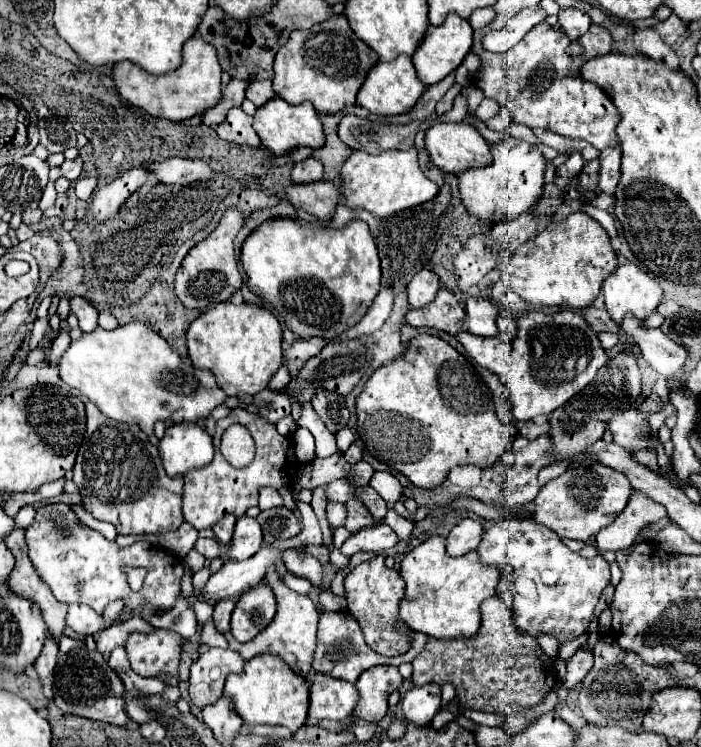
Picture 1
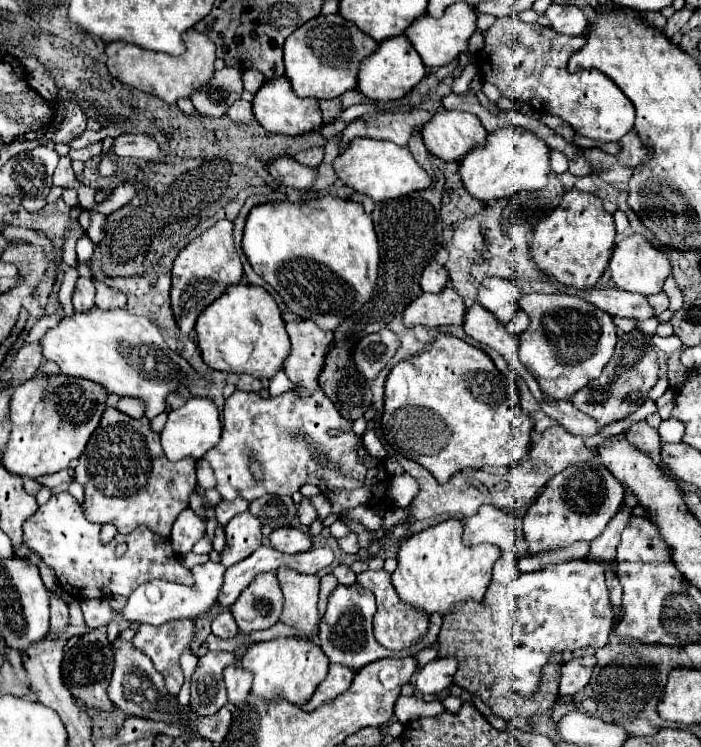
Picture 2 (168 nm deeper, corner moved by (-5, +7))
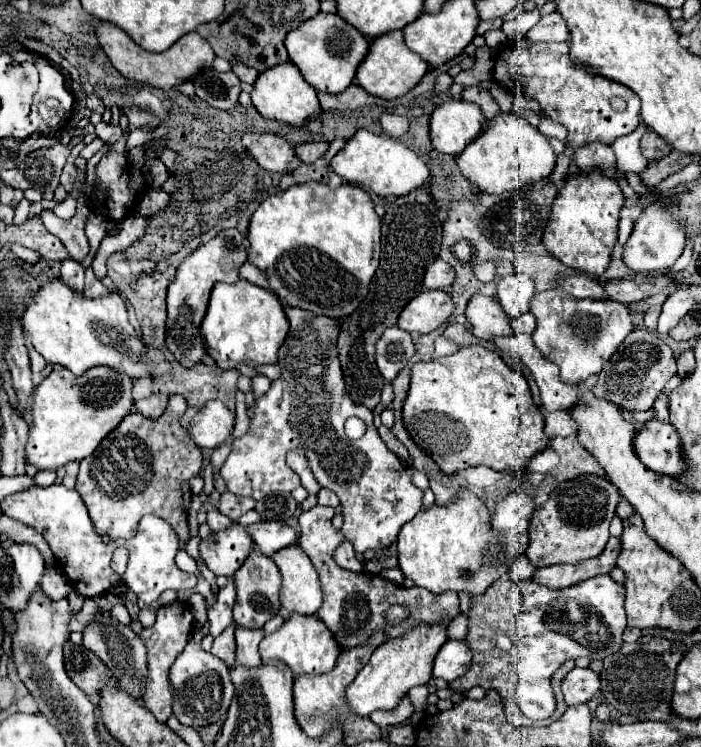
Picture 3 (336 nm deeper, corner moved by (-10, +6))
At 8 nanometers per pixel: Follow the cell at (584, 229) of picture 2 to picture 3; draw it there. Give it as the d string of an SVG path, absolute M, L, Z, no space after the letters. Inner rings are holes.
M601 171L569 175L553 201L549 225L543 233L545 249L569 267L577 267L593 277L603 275L603 271L607 269L607 265L611 261L611 249L617 243L617 223L619 223L619 211L623 205L625 205L625 197L623 197L623 191L615 177L607 177Z

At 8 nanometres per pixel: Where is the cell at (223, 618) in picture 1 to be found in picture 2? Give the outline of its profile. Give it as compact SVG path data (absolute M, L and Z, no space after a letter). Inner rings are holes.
M224 610L222 614L218 614L212 622L212 634L216 634L218 638L234 638L238 632L238 626L230 614L230 610Z

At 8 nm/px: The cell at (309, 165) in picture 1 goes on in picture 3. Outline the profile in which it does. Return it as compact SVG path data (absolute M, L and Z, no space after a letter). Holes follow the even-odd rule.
M319 141L319 143L301 143L295 147L295 153L297 157L303 161L303 163L315 163L325 151L329 149L329 143L327 141Z

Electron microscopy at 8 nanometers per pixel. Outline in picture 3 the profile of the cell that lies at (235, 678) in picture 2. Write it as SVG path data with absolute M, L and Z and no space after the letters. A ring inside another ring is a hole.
M237 625L235 627L235 639L237 639L237 661L233 667L237 665L247 665L247 667L257 667L257 663L261 661L259 655L259 641L263 637L263 629L247 629Z

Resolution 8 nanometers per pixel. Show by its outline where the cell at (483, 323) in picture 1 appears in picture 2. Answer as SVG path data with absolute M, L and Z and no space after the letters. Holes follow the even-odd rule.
M486 278L478 288L478 304L496 316L502 324L510 322L518 308L520 288L504 278Z

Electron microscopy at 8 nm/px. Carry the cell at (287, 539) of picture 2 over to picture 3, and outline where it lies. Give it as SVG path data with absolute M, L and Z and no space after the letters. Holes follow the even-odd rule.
M259 521L253 525L247 525L247 533L253 539L255 547L267 557L271 557L275 551L283 547L293 545L297 539L295 529L281 521Z

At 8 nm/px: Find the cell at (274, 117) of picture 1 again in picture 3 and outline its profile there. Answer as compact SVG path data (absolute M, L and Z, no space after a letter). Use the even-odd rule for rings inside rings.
M289 61L279 63L277 67L271 67L263 73L259 73L257 81L253 83L251 101L263 117L285 121L285 123L291 123L295 127L303 125L305 119L309 119L311 115L319 115L319 111L321 111L317 91L299 75L299 69Z

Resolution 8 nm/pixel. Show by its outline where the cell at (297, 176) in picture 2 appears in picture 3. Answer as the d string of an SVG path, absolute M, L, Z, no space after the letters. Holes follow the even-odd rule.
M243 133L241 135L245 149L253 155L253 159L259 163L265 171L275 173L289 173L289 163L295 157L293 147L275 133Z

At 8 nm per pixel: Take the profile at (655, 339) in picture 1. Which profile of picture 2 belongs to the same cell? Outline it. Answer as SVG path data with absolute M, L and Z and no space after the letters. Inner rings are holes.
M586 288L580 296L592 302L596 308L608 312L610 316L634 318L634 320L648 320L654 318L654 308L648 304L642 294L626 294L626 290L612 288Z

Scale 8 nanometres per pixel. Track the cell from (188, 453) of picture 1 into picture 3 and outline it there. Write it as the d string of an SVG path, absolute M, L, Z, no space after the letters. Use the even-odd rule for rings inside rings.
M211 401L193 417L191 439L201 449L215 449L231 435L233 425L235 413L231 413L225 403Z

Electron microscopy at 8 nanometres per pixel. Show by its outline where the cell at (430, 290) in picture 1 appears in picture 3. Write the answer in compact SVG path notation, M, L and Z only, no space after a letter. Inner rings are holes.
M435 259L427 271L425 271L425 277L423 277L423 283L427 289L447 289L451 287L455 279L455 271L451 265L447 265L443 259Z

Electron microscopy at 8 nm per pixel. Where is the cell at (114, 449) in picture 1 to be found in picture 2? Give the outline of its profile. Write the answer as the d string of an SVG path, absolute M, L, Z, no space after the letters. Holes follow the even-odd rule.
M106 406L102 420L94 434L90 436L86 450L78 458L78 466L74 480L82 484L86 492L86 500L82 504L82 510L90 522L98 524L114 524L120 534L130 534L138 526L148 526L152 532L168 538L174 520L180 516L182 510L190 506L190 494L196 490L196 460L186 458L180 462L170 462L160 446L160 434L152 432L148 418L132 418L112 406Z

